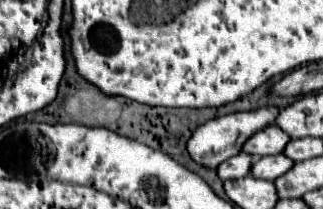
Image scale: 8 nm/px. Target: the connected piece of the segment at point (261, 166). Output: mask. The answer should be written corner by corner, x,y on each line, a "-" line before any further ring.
273,155
273,157
261,157
253,163
253,175
259,179
275,181
277,177
285,175
293,169
293,161
287,155

